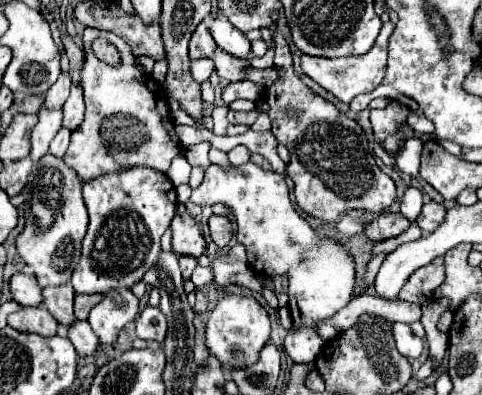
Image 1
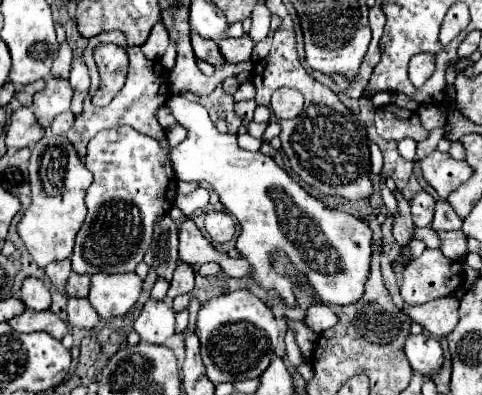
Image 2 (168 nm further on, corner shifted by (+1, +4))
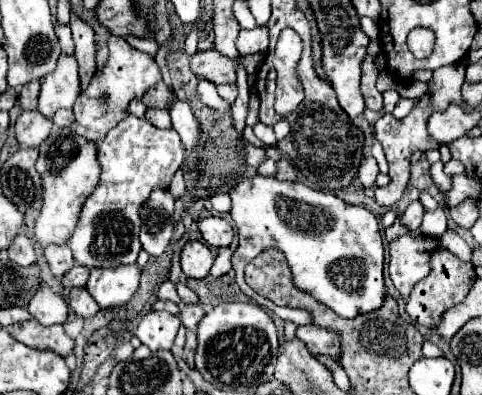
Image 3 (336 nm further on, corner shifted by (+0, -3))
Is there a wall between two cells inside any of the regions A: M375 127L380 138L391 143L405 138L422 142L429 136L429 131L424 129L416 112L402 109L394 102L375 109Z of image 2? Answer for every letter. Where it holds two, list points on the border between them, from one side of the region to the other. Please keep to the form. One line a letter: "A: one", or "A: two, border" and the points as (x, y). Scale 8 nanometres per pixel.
A: one

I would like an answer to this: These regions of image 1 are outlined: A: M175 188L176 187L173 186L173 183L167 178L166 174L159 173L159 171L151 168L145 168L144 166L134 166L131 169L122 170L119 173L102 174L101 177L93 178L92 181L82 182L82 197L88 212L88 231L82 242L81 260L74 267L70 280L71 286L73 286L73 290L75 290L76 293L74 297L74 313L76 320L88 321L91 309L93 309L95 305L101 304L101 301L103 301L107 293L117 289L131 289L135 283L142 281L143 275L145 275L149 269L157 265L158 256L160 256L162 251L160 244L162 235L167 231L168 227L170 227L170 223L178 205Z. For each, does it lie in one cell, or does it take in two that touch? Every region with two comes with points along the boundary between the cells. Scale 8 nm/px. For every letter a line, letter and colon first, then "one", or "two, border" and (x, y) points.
A: two, border (76, 294), (99, 292), (103, 296)

